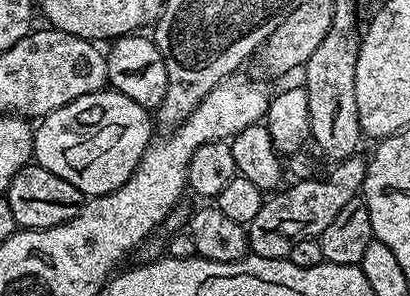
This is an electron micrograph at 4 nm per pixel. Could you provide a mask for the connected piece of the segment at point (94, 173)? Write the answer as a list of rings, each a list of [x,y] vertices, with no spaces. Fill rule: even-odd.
[[[106,87],[97,93],[83,95],[40,118],[33,131],[32,160],[51,171],[51,175],[67,179],[71,187],[79,187],[79,191],[85,194],[86,198],[102,197],[123,187],[127,179],[131,179],[143,159],[145,148],[154,140],[153,129],[155,130],[155,121],[150,110],[135,103],[135,99],[127,99],[127,95],[118,93],[116,89]]]

